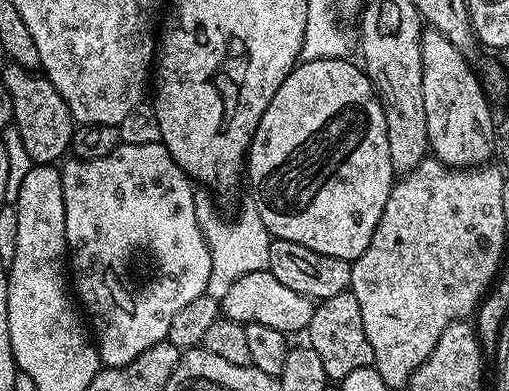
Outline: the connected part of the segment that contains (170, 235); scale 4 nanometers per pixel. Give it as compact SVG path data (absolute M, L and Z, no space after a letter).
M120 143L117 145L117 149L111 154L107 154L107 158L95 158L94 160L69 158L60 165L60 169L63 182L63 211L67 216L67 246L69 247L67 264L71 269L71 284L75 289L76 299L91 325L91 332L95 337L97 353L101 355L102 365L106 368L122 368L135 358L139 358L139 354L143 354L145 350L151 350L151 346L166 339L175 314L179 314L179 310L183 310L183 306L187 306L187 302L192 302L194 298L205 295L207 278L211 278L213 267L211 266L211 250L207 246L199 222L195 218L195 198L193 197L195 188L162 143L148 144L147 146L131 146Z

